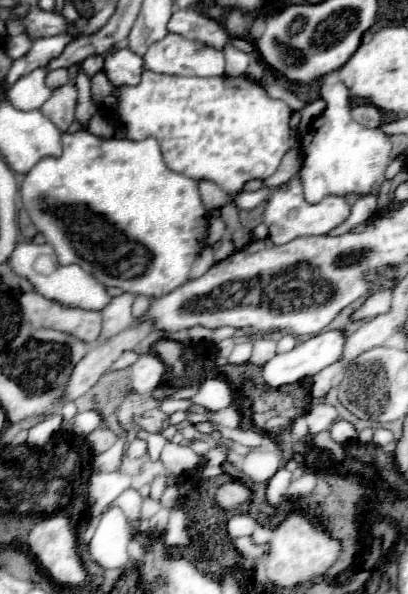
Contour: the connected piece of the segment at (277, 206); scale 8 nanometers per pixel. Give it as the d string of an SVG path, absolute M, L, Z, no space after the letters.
M295 176L291 178L285 186L279 186L273 190L271 198L265 204L265 212L263 212L263 222L269 228L269 238L275 244L287 244L299 236L319 236L319 234L327 234L333 228L337 228L339 224L343 224L351 214L351 206L347 202L347 198L341 196L327 196L323 198L319 204L309 204L303 198L303 186L301 186L301 178Z

